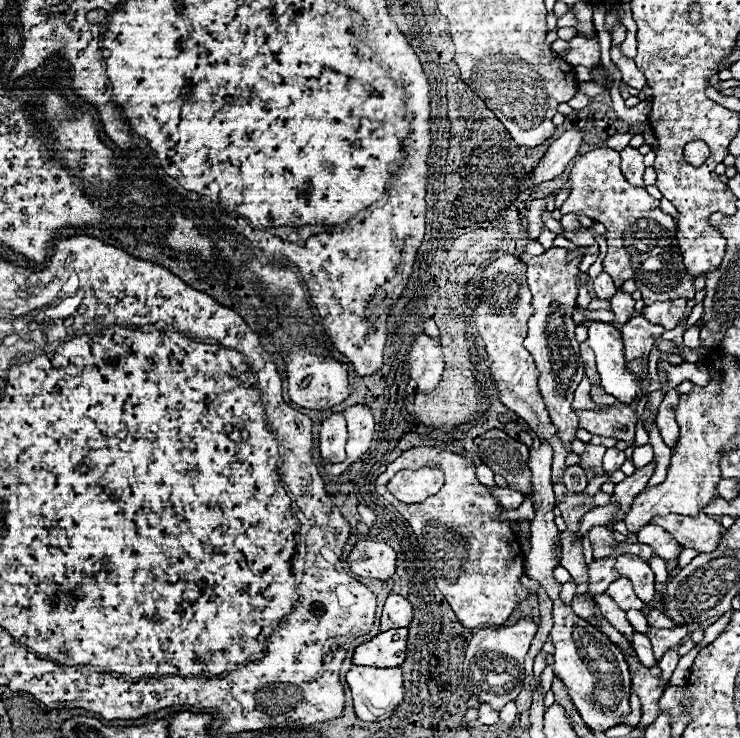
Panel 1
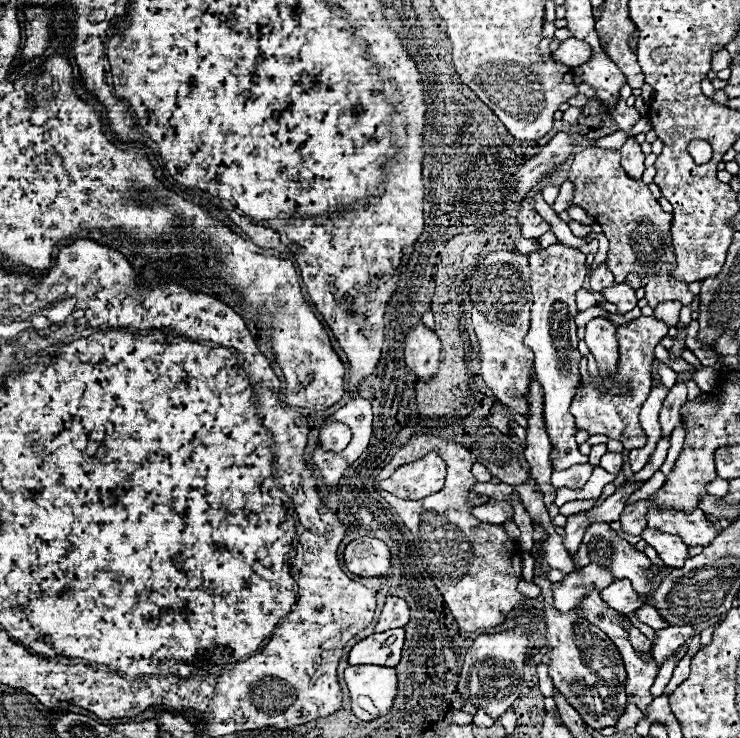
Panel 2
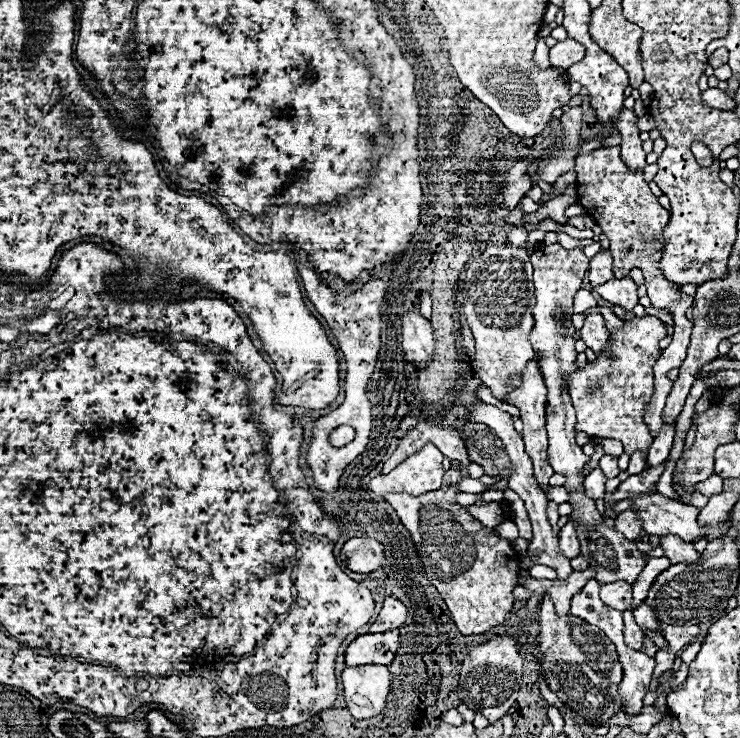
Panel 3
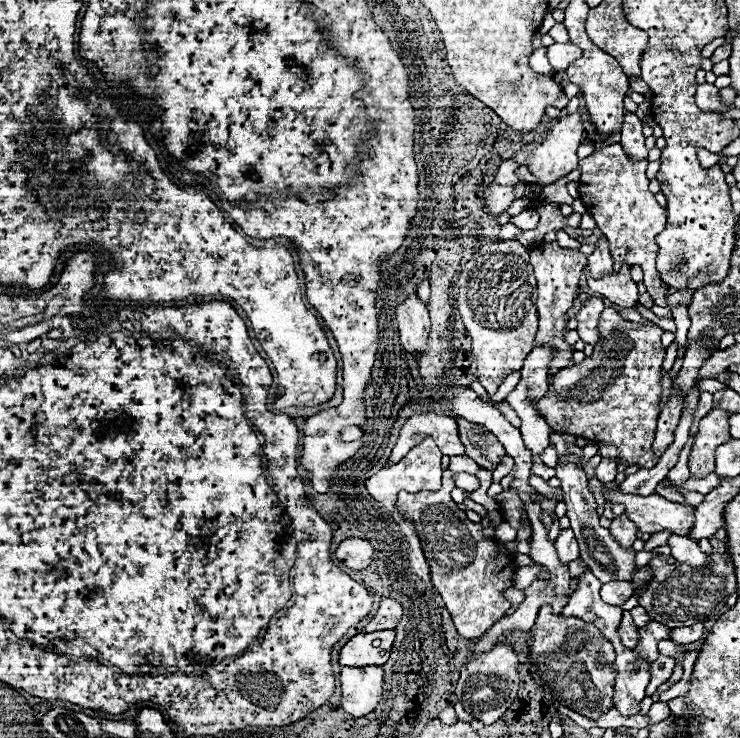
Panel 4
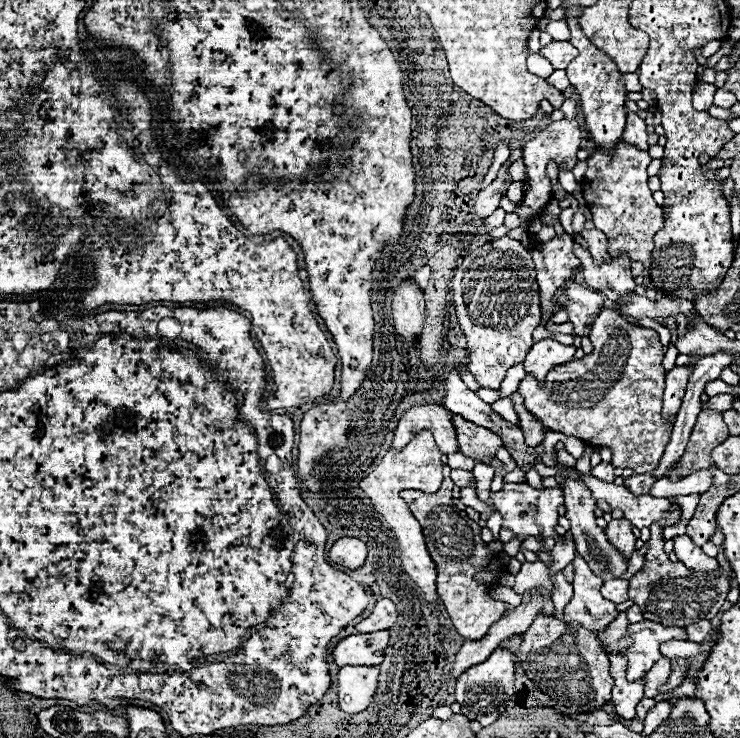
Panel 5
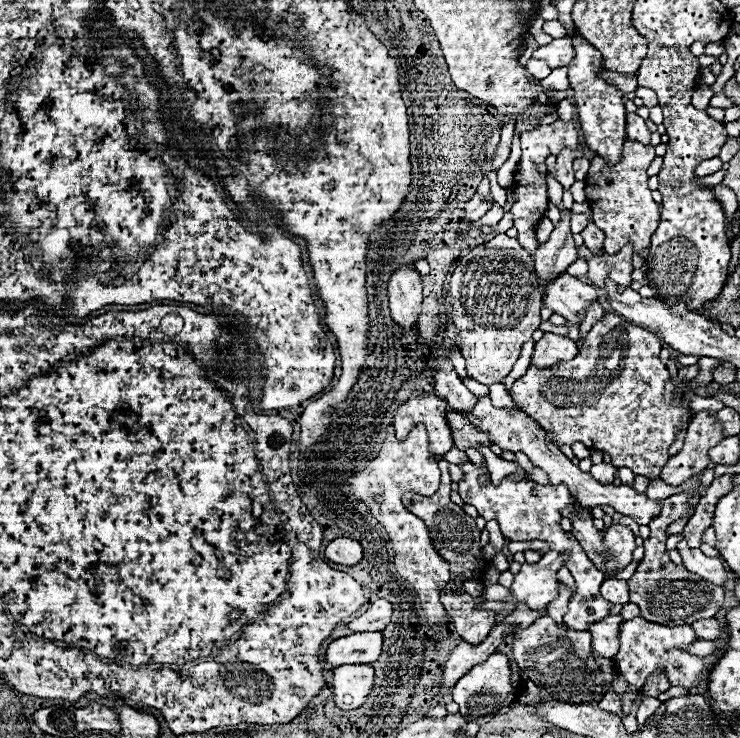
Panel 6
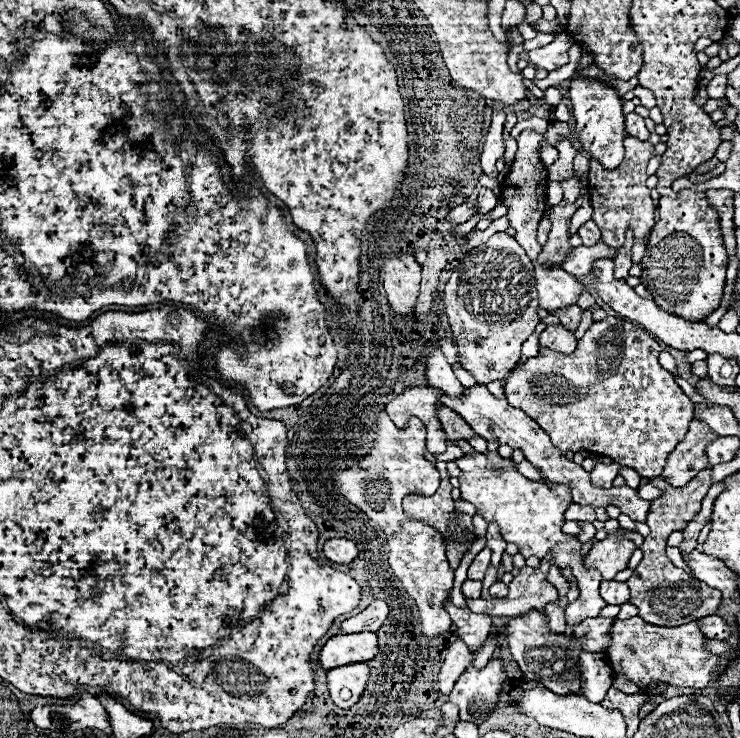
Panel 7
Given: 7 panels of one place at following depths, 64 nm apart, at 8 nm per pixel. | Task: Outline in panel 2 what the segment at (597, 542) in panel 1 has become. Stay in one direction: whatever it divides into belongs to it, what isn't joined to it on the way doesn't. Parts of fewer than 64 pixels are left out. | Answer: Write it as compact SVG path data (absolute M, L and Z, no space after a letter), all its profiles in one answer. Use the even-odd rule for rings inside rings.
M590 524L584 542L590 544L590 560L604 564L618 578L628 578L640 596L652 594L654 574L650 572L650 560L644 552L636 552L632 544L622 540L608 524Z

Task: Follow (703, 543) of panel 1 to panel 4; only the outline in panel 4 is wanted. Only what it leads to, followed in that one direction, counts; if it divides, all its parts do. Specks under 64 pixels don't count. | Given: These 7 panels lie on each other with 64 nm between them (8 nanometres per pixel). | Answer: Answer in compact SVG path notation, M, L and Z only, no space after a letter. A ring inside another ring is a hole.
M612 490L608 494L612 504L624 504L626 514L632 518L632 522L640 528L640 532L656 534L656 532L672 532L678 536L690 536L692 524L694 524L694 508L670 502L658 494L650 496L638 496L638 494L622 494L618 490Z

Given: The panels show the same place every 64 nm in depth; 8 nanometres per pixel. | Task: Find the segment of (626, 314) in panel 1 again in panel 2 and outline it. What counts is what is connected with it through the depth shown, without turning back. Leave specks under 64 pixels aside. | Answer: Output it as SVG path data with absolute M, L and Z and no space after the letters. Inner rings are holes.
M614 284L612 288L608 288L602 296L618 308L618 314L626 314L626 312L630 312L630 310L636 306L638 300L636 300L634 290L632 290L630 286L628 286L628 292L612 292L616 286L618 286L618 284Z

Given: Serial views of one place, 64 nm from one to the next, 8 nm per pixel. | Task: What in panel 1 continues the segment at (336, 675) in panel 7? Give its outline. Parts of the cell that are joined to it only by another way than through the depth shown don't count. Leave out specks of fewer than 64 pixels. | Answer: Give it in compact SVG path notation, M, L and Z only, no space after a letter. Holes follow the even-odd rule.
M354 666L346 674L356 716L364 722L382 722L390 718L404 700L404 678L400 668Z

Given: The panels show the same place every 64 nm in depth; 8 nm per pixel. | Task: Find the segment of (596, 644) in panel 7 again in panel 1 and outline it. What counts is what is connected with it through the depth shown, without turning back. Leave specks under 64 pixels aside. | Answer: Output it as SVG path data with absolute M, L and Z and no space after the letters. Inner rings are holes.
M634 632L633 634L633 648L638 656L638 660L648 668L652 666L658 666L658 660L654 658L654 652L652 646L645 646L645 635Z

